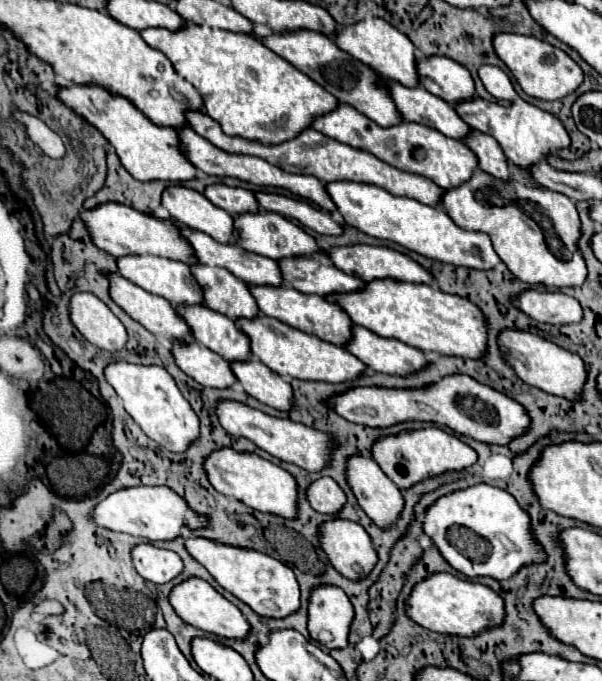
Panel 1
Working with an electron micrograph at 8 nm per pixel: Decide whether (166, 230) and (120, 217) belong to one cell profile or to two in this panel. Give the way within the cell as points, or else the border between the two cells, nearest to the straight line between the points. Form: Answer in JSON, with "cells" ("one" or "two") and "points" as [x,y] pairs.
{"cells":"one","points":[[153,225]]}

